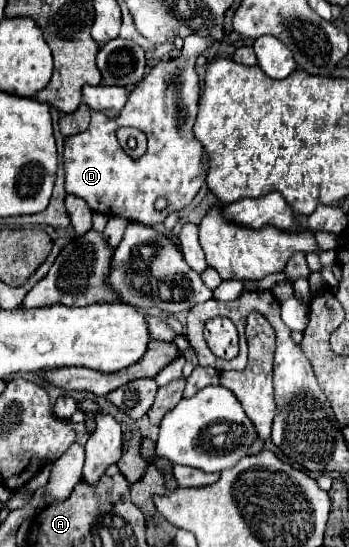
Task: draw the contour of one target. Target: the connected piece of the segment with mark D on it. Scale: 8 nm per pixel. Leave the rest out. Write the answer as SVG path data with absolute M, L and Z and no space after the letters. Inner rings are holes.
M201 35L185 37L185 47L183 47L181 57L157 63L151 69L151 73L145 75L145 79L141 79L141 83L137 83L135 89L129 93L129 99L117 119L109 119L103 113L93 111L87 131L65 139L63 159L65 159L65 191L67 193L73 193L85 199L93 211L113 215L113 217L131 217L131 221L137 221L143 225L163 223L171 211L181 211L185 205L191 203L191 199L195 197L195 193L201 189L205 181L205 167L201 165L201 161L205 161L205 155L207 155L203 145L193 135L193 123L197 117L197 103L199 103L199 93L201 93L199 77L195 75L195 59L213 43L215 39L201 37ZM123 125L141 129L147 135L147 153L137 161L127 157L127 153L121 149L115 137L115 129ZM159 197L165 197L169 201L167 209L163 211L155 209L155 201Z

